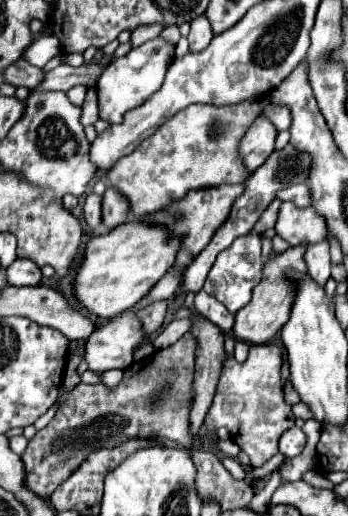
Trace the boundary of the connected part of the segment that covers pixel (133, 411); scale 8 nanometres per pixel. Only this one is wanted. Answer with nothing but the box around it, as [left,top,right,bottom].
[22,335,196,497]

